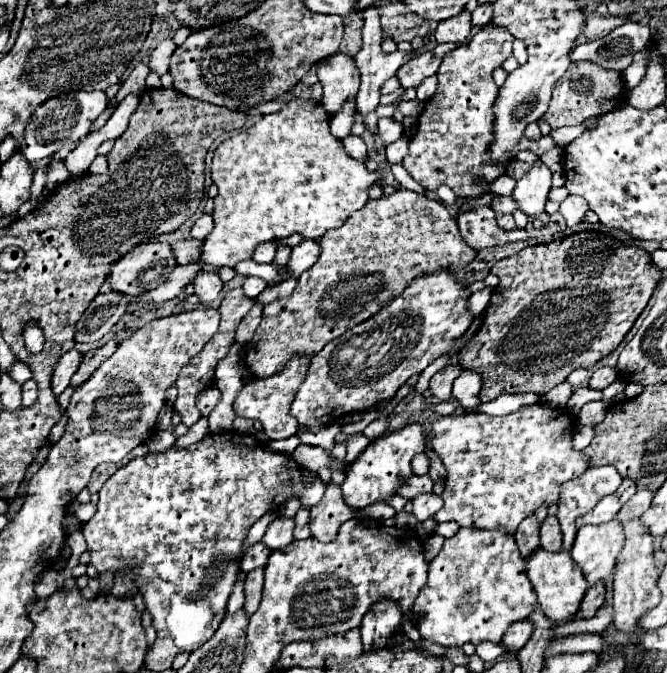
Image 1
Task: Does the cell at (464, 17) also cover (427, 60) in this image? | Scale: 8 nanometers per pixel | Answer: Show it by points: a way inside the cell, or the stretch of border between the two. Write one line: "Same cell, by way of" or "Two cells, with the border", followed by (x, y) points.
Two cells, with the border (438, 43), (464, 43), (464, 41), (468, 39), (473, 26)

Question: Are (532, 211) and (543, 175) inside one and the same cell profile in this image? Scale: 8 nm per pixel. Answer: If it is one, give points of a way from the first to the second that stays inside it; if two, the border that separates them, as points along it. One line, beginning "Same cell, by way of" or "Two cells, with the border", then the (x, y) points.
Same cell, by way of (539, 193)

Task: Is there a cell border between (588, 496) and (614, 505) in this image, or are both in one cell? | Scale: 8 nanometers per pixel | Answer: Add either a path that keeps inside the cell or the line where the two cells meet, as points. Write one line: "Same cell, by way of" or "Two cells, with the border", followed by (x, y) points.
Two cells, with the border (577, 528), (576, 522), (578, 517), (593, 511), (594, 507), (606, 495), (615, 494)

